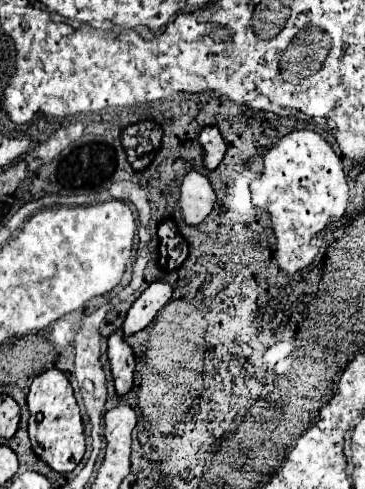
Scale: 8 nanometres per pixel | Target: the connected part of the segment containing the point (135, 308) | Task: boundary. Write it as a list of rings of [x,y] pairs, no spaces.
[[[153,282],[135,302],[133,306],[127,310],[127,318],[123,320],[123,336],[131,336],[139,330],[143,330],[153,318],[155,314],[169,302],[173,294],[173,288],[165,282]]]

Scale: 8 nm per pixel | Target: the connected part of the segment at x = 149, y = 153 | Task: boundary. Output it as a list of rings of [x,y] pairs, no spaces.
[[[151,120],[137,122],[121,130],[121,142],[133,170],[143,170],[151,164],[161,148],[161,136],[161,126]]]

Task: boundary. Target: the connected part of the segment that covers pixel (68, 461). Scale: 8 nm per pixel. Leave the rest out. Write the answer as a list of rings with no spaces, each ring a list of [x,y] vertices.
[[[47,370],[37,376],[27,394],[29,408],[29,438],[37,444],[35,454],[55,472],[71,472],[85,454],[85,434],[79,406],[73,396],[73,388],[63,372]]]

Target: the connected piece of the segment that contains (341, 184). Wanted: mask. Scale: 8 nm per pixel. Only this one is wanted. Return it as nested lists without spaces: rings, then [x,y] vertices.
[[[293,130],[281,136],[263,154],[263,174],[251,182],[251,200],[269,212],[275,232],[275,260],[287,276],[309,266],[317,256],[323,230],[343,216],[347,184],[341,158],[311,130]]]

